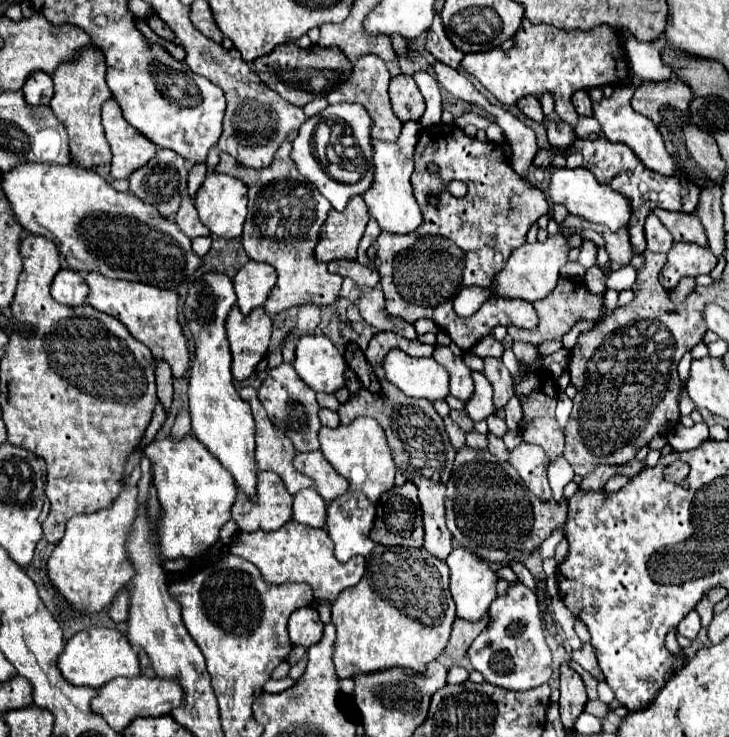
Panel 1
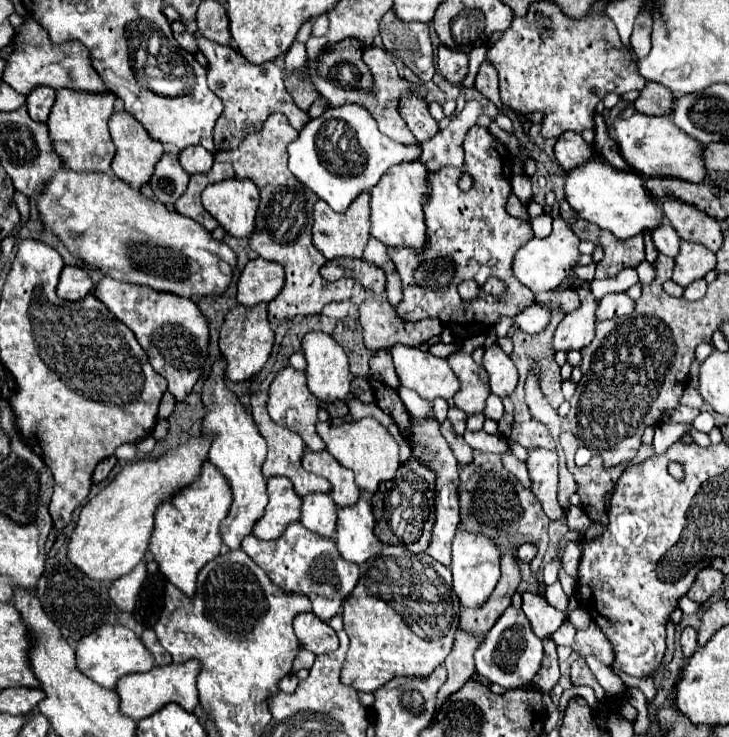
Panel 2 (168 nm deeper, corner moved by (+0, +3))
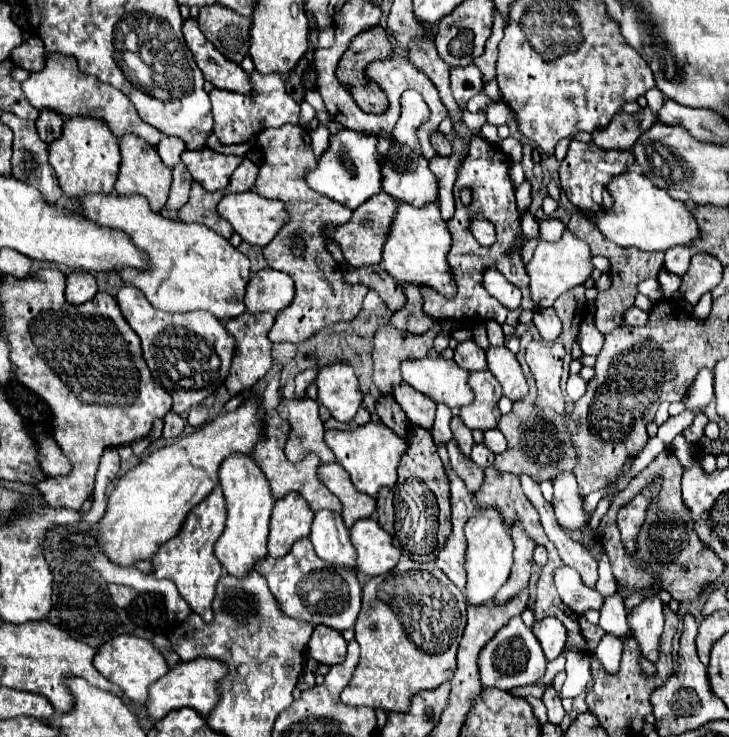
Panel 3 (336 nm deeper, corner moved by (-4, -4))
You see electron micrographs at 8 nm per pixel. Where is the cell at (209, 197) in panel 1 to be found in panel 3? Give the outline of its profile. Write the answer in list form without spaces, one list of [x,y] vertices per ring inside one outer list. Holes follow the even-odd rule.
[[[253,190],[225,194],[217,204],[217,214],[233,226],[243,242],[255,246],[269,244],[287,218],[279,200],[263,198]]]

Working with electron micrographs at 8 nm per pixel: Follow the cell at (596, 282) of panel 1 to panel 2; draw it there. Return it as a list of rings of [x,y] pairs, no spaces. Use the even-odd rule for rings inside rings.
[[[583,283],[579,287],[579,297],[581,297],[581,307],[571,311],[561,325],[555,331],[553,337],[553,345],[557,351],[571,351],[571,349],[583,349],[589,341],[593,341],[593,333],[595,333],[595,309],[597,303],[593,301],[591,293],[589,293],[589,285]]]

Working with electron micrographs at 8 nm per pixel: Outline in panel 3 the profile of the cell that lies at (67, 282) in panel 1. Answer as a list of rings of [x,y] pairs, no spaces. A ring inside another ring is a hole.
[[[71,272],[67,276],[67,290],[65,290],[65,298],[69,304],[83,304],[87,300],[91,300],[97,294],[97,282],[93,278],[93,274],[89,272]]]

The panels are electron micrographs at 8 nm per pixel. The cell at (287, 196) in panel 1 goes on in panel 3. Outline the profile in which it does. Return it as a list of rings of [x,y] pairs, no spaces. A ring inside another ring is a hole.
[[[291,124],[267,128],[265,132],[257,134],[255,148],[259,148],[263,154],[263,162],[259,166],[259,176],[253,190],[265,198],[281,200],[289,214],[285,226],[281,226],[277,236],[263,248],[263,256],[271,268],[289,274],[295,282],[295,298],[277,314],[275,324],[269,330],[269,340],[297,344],[327,326],[353,320],[361,310],[367,288],[347,284],[343,280],[341,266],[325,248],[325,240],[321,236],[325,224],[345,224],[351,218],[351,212],[343,204],[313,192],[305,184],[305,168],[313,168],[315,164],[311,138],[305,128]]]

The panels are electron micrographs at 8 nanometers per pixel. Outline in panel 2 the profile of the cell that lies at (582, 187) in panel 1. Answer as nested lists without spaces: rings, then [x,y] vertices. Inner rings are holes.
[[[589,161],[565,177],[565,199],[585,221],[611,231],[617,239],[629,239],[643,231],[653,231],[663,223],[657,199],[649,193],[643,177],[635,171],[619,171],[605,161]]]

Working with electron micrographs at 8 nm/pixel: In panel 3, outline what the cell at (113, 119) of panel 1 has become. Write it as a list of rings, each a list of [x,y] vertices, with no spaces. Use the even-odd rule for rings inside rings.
[[[125,134],[121,138],[119,148],[121,148],[121,168],[119,168],[119,178],[115,182],[117,194],[141,194],[149,200],[149,206],[155,208],[155,212],[159,212],[167,202],[171,186],[171,168],[163,164],[155,146],[143,144],[135,134]]]

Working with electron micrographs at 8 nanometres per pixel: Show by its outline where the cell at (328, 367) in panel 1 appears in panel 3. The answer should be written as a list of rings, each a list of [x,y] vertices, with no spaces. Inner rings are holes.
[[[331,362],[319,370],[315,384],[319,388],[319,404],[323,404],[335,420],[351,422],[363,402],[353,366],[349,362]]]

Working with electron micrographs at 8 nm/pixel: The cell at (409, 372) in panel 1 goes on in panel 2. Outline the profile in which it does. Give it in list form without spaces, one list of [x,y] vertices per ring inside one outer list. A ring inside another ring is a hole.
[[[395,345],[391,355],[401,385],[417,391],[427,401],[437,397],[451,399],[461,389],[459,379],[451,371],[447,359],[407,345]]]

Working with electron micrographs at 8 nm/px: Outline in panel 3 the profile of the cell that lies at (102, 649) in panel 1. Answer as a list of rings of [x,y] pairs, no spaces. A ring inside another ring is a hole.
[[[121,634],[115,636],[113,640],[105,642],[103,646],[99,646],[95,658],[93,658],[93,666],[113,684],[117,684],[121,688],[121,694],[125,696],[123,700],[131,700],[135,704],[143,704],[147,700],[147,688],[151,682],[155,682],[157,678],[161,678],[169,668],[165,658],[153,648],[153,644],[145,638],[137,638],[131,634]]]

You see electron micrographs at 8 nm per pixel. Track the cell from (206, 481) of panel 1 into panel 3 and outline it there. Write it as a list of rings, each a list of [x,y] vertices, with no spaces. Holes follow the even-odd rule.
[[[217,486],[217,488],[213,488],[213,492],[203,502],[199,502],[189,512],[189,516],[185,518],[183,528],[179,530],[179,534],[175,538],[171,538],[169,542],[165,542],[157,550],[157,554],[151,558],[153,568],[155,568],[153,576],[173,580],[179,594],[181,594],[181,598],[203,620],[213,620],[211,600],[213,600],[215,584],[217,584],[217,580],[219,580],[219,576],[223,572],[223,566],[215,556],[215,542],[223,534],[225,520],[227,520],[227,502],[225,502],[221,486]]]

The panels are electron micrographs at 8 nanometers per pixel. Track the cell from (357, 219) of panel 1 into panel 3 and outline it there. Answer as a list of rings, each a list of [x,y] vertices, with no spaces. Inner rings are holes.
[[[379,192],[375,196],[371,196],[365,204],[361,204],[361,208],[357,208],[357,212],[353,212],[351,220],[347,224],[337,226],[325,226],[325,240],[335,240],[341,246],[343,258],[349,266],[369,266],[369,264],[379,264],[381,262],[381,248],[383,248],[383,240],[385,240],[385,232],[389,230],[389,220],[393,220],[393,212],[395,212],[395,200],[391,196],[387,196],[385,192]]]

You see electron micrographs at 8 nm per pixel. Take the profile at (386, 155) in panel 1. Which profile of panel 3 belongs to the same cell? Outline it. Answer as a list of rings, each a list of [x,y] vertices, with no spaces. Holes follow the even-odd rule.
[[[399,200],[395,202],[397,202],[397,210],[395,210],[395,216],[385,238],[385,246],[383,246],[383,268],[397,282],[409,282],[415,286],[425,284],[425,286],[435,288],[443,296],[453,298],[457,292],[457,286],[453,282],[449,264],[445,262],[451,236],[449,236],[445,220],[439,214],[437,202],[427,202],[423,208],[415,208]]]

